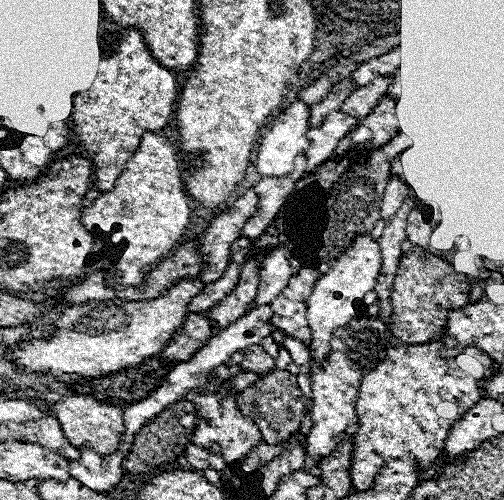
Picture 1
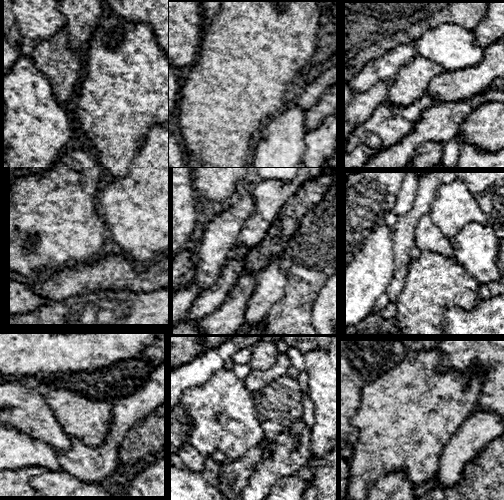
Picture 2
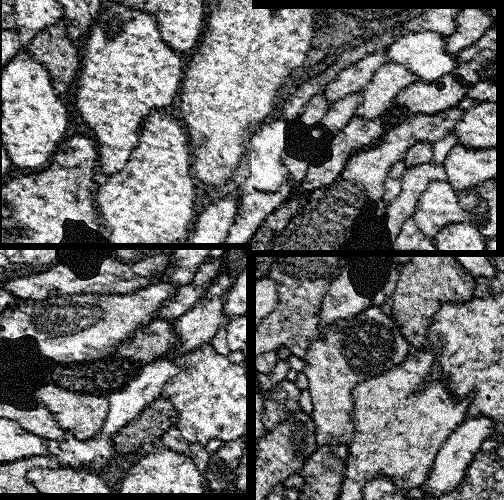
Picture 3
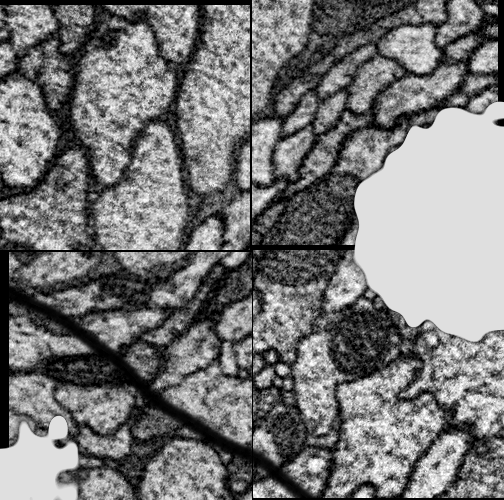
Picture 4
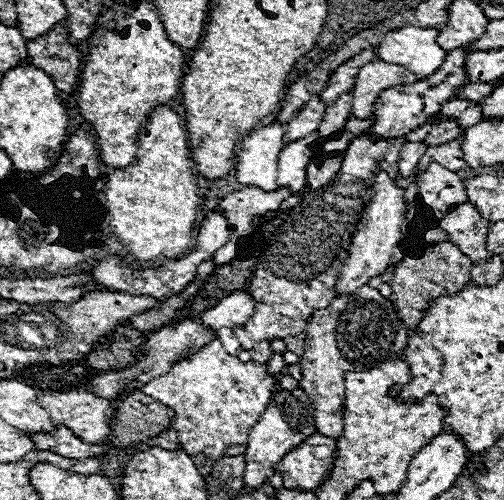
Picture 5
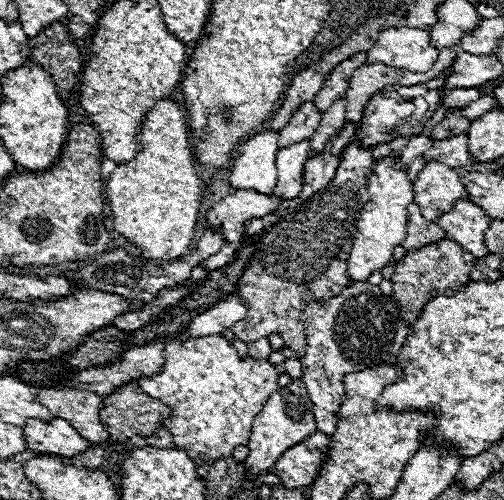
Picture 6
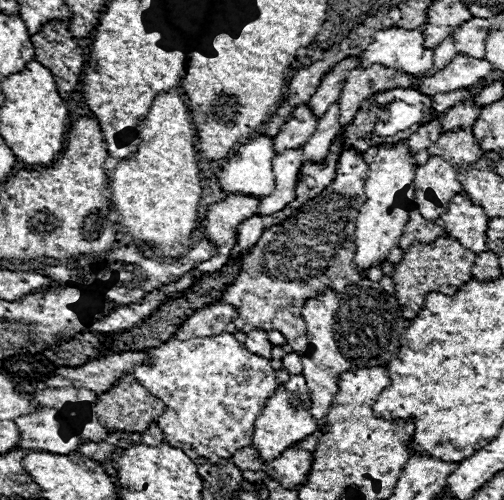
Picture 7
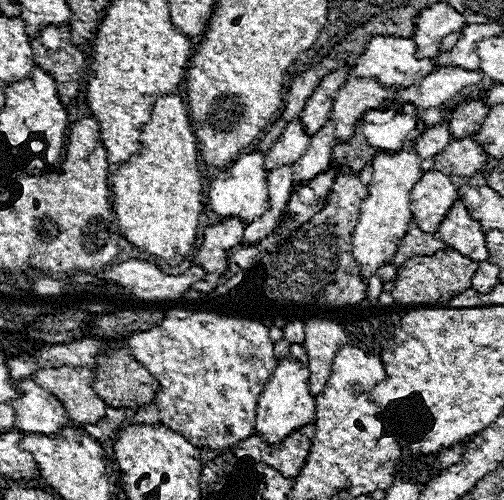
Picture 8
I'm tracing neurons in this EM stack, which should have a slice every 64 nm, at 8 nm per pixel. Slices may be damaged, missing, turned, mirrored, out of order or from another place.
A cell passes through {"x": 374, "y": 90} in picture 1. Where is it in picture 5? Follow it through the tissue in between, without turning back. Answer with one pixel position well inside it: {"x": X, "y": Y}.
{"x": 334, "y": 122}

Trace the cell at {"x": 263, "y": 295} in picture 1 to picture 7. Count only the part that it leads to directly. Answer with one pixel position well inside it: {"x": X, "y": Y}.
{"x": 213, "y": 320}

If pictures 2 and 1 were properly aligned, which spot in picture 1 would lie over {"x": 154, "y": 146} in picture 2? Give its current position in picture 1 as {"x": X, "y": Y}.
{"x": 150, "y": 146}

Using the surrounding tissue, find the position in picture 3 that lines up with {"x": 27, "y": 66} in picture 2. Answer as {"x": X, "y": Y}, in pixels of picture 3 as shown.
{"x": 24, "y": 58}

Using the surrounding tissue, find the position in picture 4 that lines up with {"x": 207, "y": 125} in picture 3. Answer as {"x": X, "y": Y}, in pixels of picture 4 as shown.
{"x": 200, "y": 142}

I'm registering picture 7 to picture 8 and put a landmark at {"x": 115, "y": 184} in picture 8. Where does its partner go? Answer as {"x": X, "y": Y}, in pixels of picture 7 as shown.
{"x": 116, "y": 173}

